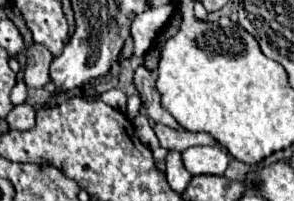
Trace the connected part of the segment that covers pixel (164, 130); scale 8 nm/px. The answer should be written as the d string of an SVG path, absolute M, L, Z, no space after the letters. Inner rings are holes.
M156 125L156 135L160 139L160 145L168 151L184 151L188 147L194 147L194 145L210 145L214 143L216 147L222 147L212 135L200 131L200 133L192 133L192 131L186 131L186 129L170 129L166 125Z

